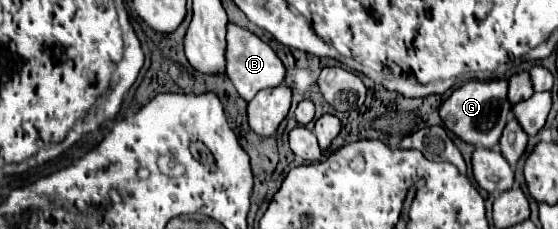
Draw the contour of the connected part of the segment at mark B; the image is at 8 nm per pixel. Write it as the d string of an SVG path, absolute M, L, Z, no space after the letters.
M228 24L228 36L226 36L226 40L228 40L228 48L226 48L228 66L226 66L226 74L232 80L232 84L238 90L238 94L246 102L250 102L256 96L256 92L260 92L264 88L276 88L276 86L280 86L284 82L286 68L284 68L282 60L256 34L252 34L250 30L240 28L236 24Z

